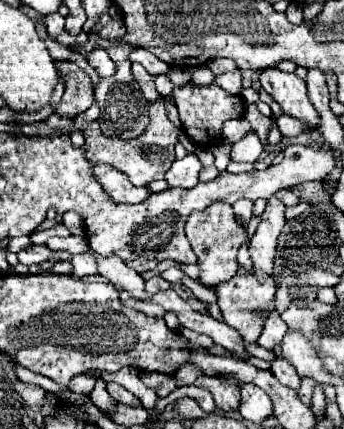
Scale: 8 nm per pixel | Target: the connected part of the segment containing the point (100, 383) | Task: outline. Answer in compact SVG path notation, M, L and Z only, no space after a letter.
M90 370L90 372L86 372L86 374L90 374L90 376L96 378L96 386L94 386L94 390L90 392L90 400L92 400L92 404L96 404L102 412L108 412L116 402L114 402L112 396L106 392L106 382L98 376L96 370Z

